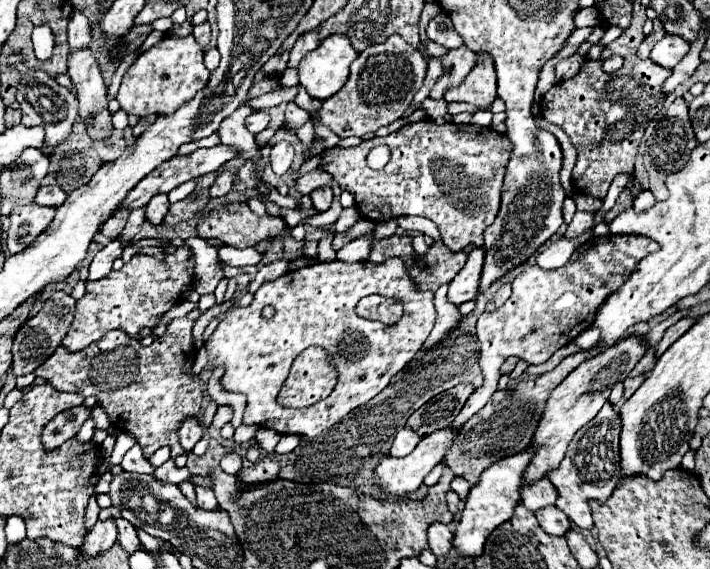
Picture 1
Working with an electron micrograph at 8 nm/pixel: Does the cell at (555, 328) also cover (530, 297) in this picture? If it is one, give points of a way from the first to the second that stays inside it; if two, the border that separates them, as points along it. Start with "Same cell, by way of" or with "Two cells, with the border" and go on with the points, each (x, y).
Same cell, by way of (532, 318)

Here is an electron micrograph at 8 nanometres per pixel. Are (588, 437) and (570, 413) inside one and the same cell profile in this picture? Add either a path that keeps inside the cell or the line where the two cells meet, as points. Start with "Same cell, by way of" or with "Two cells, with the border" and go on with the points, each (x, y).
Two cells, with the border (546, 477), (550, 471), (556, 470), (560, 466), (570, 443), (573, 441), (574, 435), (584, 425), (594, 420), (600, 409), (609, 402)

